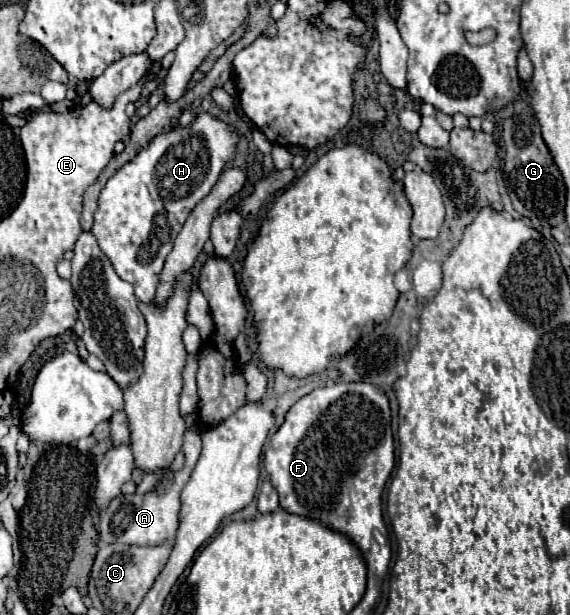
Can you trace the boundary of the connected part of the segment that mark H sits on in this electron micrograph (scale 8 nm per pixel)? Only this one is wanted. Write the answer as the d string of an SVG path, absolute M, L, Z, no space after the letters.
M200 113L188 127L172 127L168 133L156 135L146 149L142 149L132 161L120 167L104 185L98 199L98 211L94 213L92 235L116 269L118 277L134 285L134 293L140 301L148 303L154 297L158 273L162 271L166 255L172 251L176 235L180 233L192 209L212 191L226 163L234 159L240 137L242 135L236 127L230 127L214 115Z

